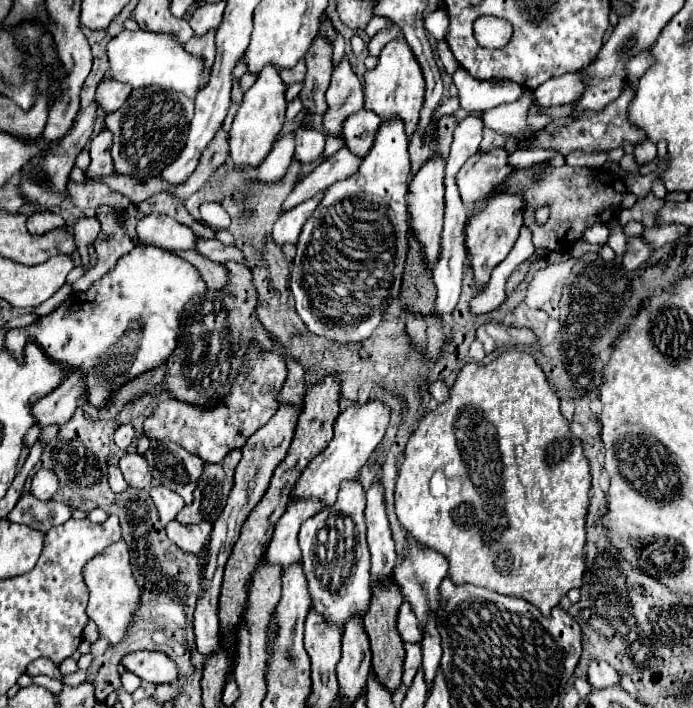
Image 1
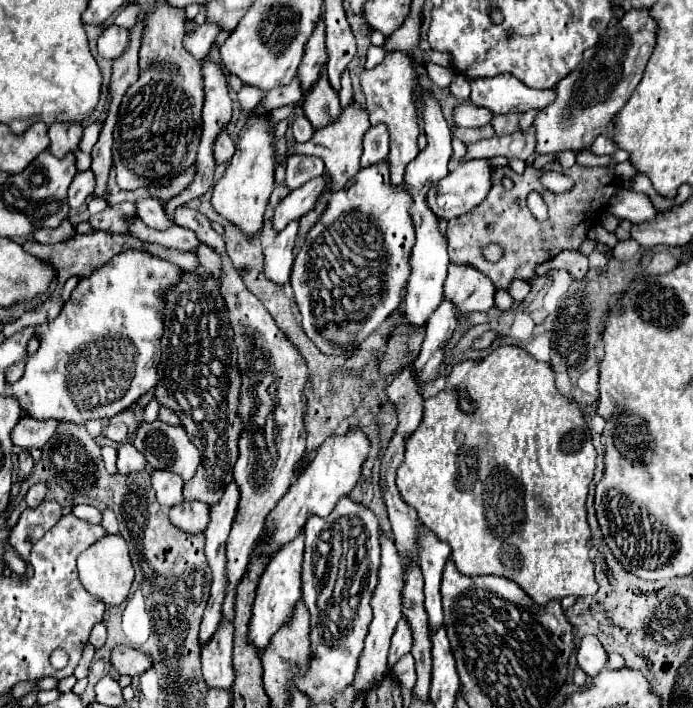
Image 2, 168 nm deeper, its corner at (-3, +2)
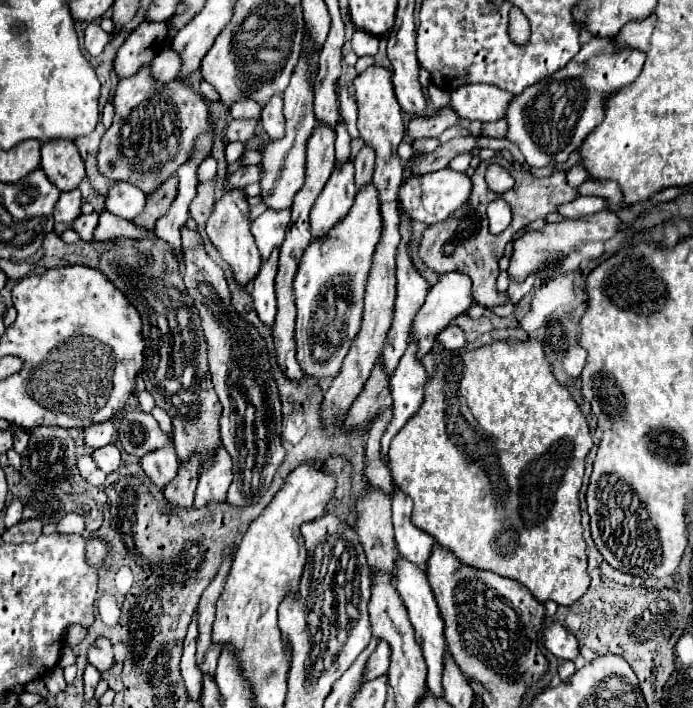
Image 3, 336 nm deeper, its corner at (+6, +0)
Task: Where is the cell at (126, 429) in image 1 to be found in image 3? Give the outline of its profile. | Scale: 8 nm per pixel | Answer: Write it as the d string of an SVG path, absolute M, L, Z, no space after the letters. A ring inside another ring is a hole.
M100 422L100 424L92 424L92 428L86 428L84 434L84 442L92 448L100 448L112 442L112 436L116 434L116 426L114 422Z

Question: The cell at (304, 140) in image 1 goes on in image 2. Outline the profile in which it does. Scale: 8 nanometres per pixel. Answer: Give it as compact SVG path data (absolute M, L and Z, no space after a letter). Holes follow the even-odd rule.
M293 116L291 120L291 134L295 138L295 142L307 142L313 136L313 126L305 116Z

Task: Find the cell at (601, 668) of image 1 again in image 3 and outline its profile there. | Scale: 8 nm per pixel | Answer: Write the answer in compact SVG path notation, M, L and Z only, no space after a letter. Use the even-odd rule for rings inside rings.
M552 624L546 632L544 632L544 646L562 660L576 660L580 654L580 644L576 640L576 636L566 630L562 624Z

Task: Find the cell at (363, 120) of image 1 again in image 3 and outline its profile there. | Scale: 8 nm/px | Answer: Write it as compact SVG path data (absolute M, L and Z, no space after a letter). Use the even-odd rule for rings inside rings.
M364 144L362 150L356 154L354 164L356 164L356 186L358 188L372 180L374 158L376 158L376 152L372 152L372 146L368 146L368 144Z

